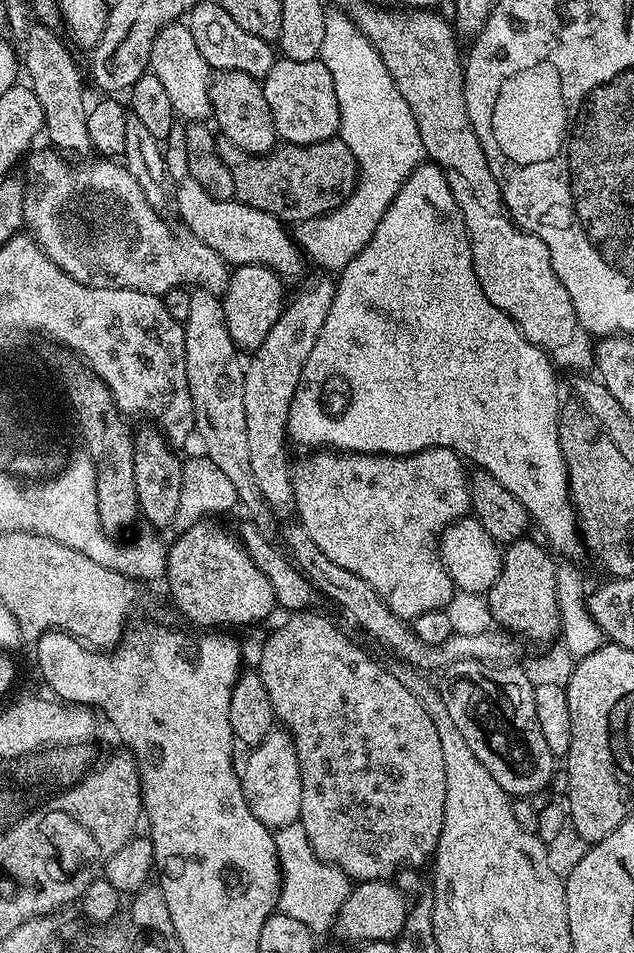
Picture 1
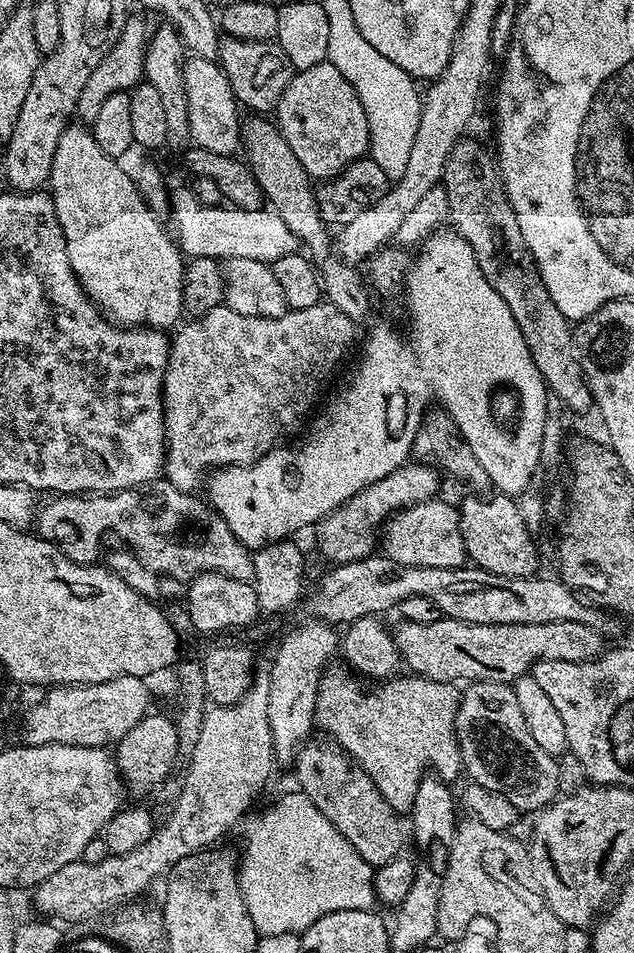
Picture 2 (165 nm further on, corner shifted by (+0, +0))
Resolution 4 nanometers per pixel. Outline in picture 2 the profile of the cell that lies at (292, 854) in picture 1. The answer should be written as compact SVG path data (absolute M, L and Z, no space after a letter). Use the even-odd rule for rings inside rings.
M301 790L288 792L273 808L268 808L252 824L244 840L244 857L238 860L240 889L260 936L270 934L302 934L318 918L338 910L372 910L377 907L376 887L372 881L374 868L363 860L354 848L330 822L318 806Z

